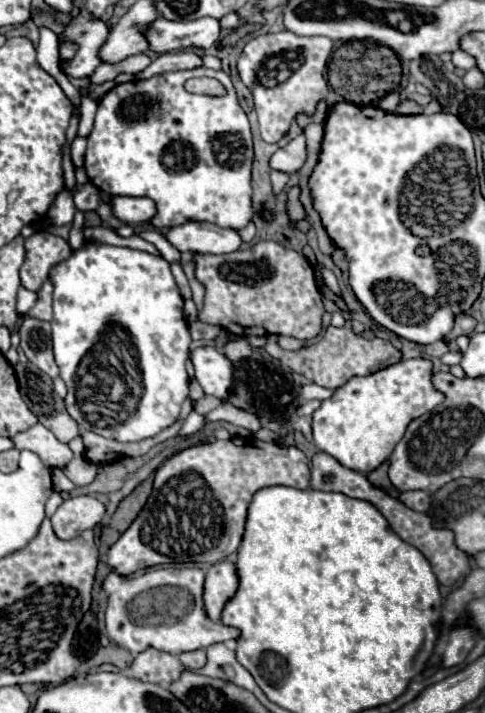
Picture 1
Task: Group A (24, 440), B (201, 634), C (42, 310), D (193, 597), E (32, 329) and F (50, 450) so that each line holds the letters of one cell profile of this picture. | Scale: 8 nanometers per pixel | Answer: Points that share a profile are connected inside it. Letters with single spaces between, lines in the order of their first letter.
A F
B D
C
E

